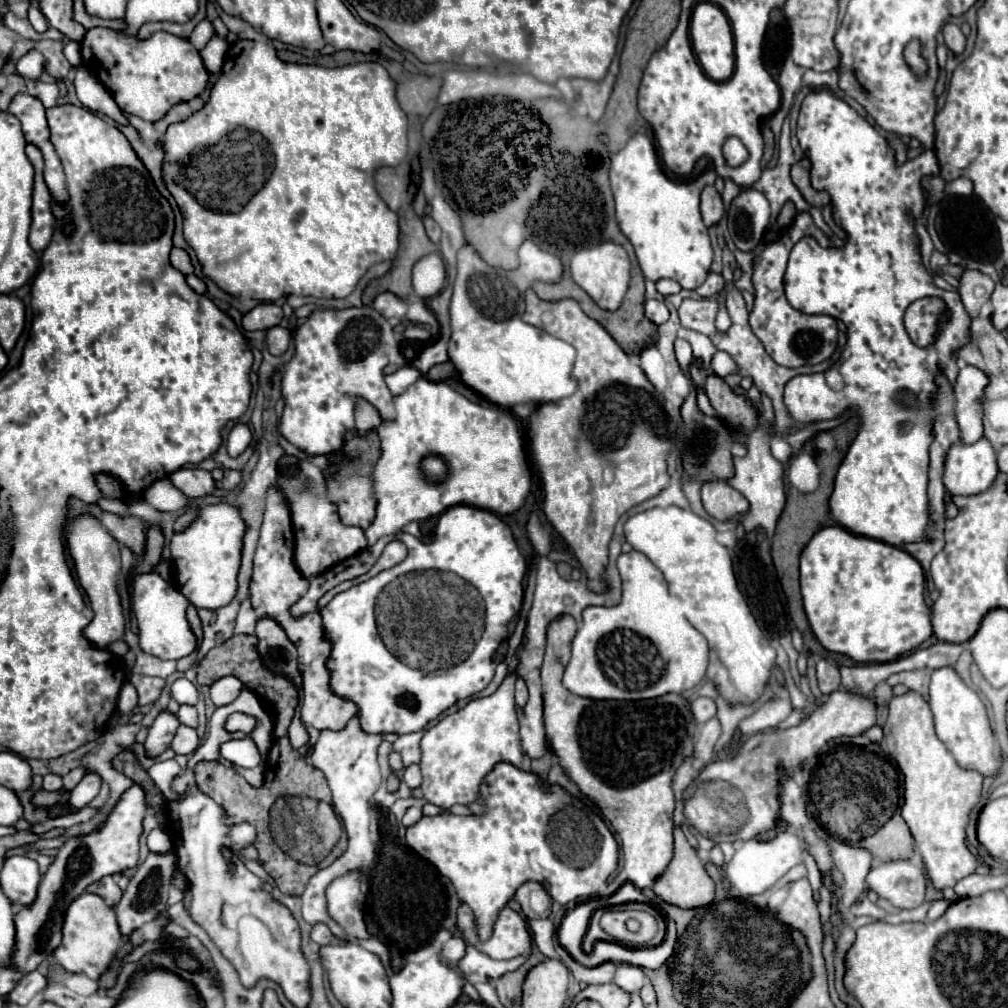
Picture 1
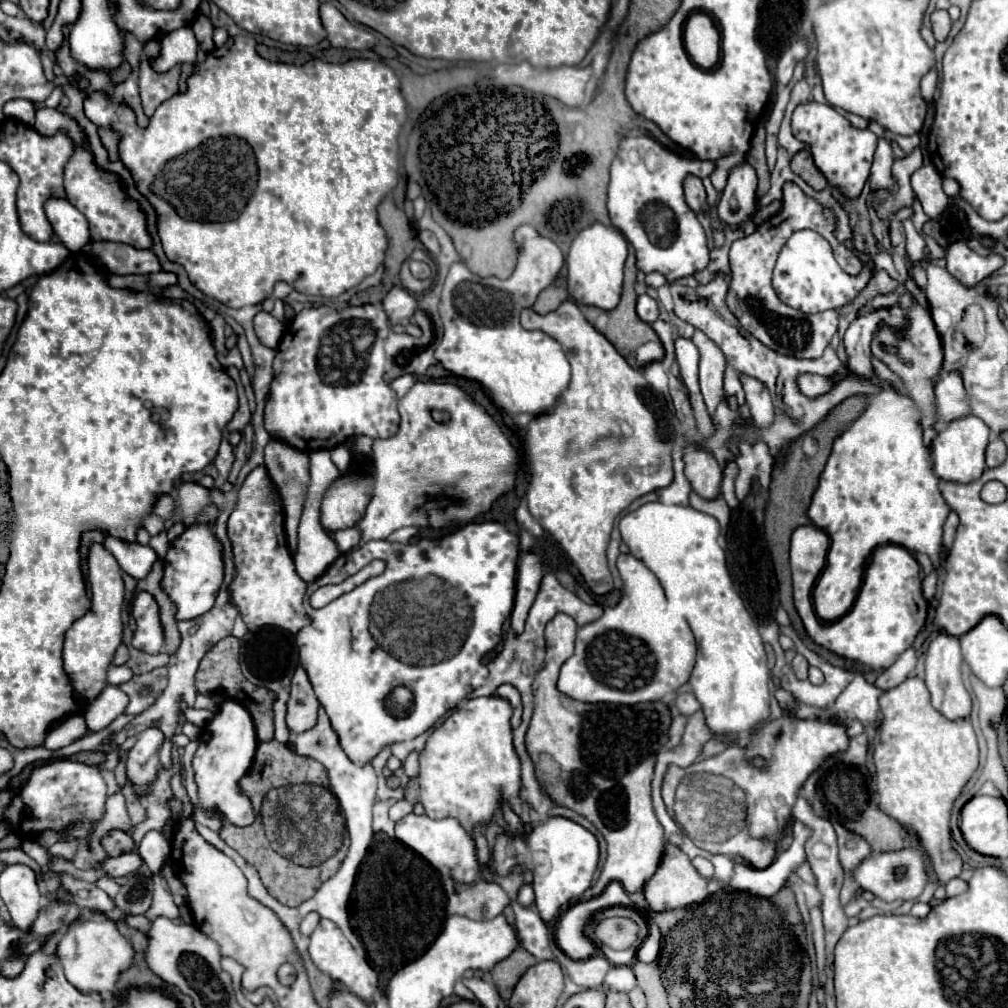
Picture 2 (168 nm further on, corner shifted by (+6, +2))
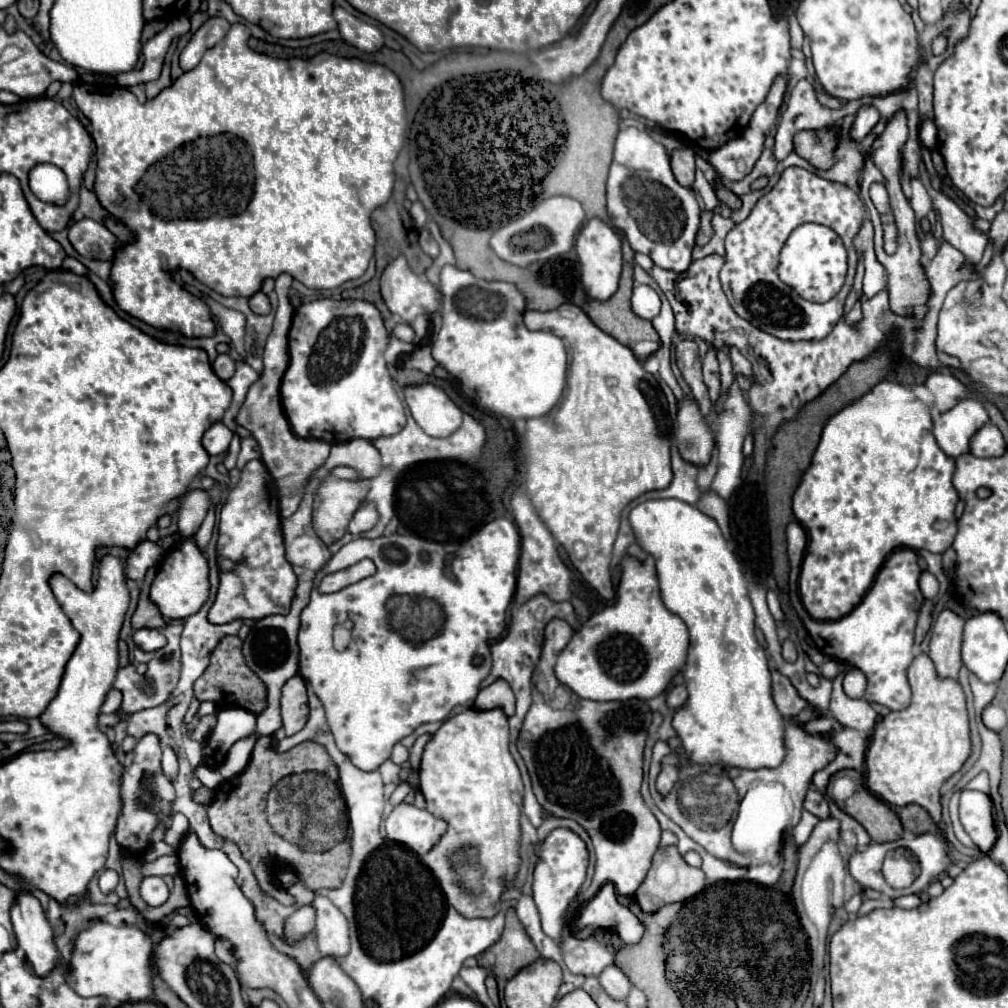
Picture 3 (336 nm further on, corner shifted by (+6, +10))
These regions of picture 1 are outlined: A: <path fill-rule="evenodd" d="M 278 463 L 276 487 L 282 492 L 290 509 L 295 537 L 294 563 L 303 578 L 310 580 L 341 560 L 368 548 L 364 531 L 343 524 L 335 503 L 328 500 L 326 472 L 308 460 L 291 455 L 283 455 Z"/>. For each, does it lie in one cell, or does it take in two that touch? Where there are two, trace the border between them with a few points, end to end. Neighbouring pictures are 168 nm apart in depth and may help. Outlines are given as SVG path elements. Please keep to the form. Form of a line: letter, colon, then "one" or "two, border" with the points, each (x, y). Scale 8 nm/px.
A: one

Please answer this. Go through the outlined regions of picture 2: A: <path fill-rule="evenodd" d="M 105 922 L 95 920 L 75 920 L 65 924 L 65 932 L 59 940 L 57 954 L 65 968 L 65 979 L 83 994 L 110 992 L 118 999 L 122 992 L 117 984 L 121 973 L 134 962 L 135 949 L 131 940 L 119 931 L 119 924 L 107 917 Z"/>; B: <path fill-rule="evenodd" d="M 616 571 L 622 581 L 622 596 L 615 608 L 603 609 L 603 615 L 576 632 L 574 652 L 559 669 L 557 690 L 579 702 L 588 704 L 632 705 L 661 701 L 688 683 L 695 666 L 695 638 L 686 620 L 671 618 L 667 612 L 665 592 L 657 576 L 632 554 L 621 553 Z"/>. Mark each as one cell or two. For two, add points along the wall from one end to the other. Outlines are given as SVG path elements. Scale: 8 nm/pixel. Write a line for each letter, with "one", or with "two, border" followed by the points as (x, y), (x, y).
A: one
B: one

